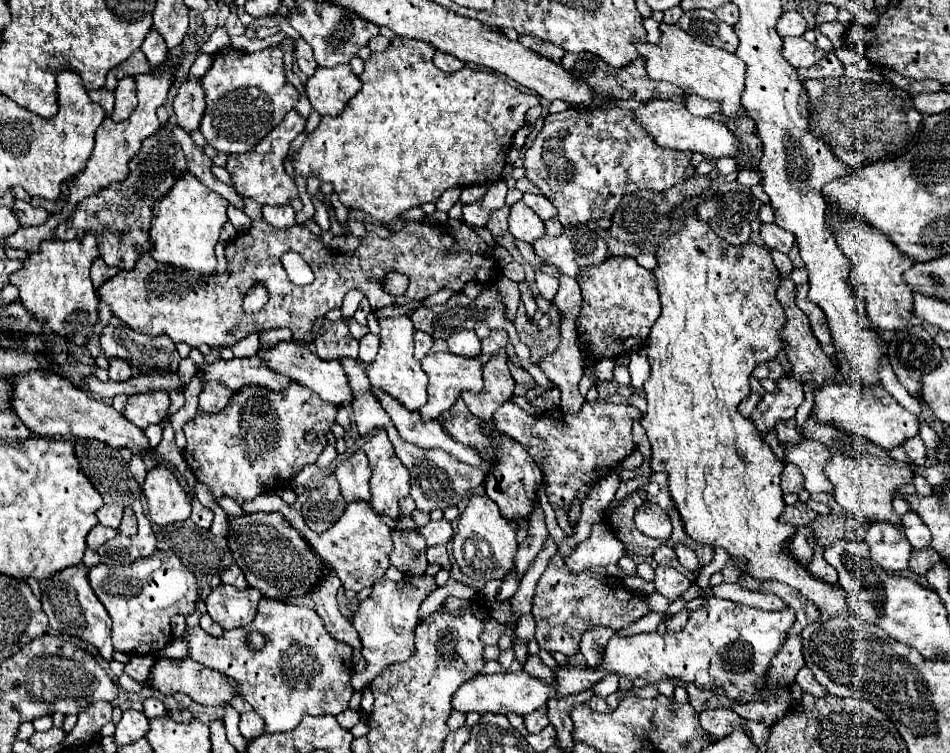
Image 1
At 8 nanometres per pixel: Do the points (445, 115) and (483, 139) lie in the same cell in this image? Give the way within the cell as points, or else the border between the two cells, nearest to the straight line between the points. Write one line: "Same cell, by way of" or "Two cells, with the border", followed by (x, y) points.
Same cell, by way of (481, 135)

